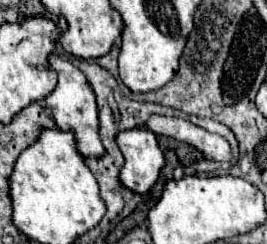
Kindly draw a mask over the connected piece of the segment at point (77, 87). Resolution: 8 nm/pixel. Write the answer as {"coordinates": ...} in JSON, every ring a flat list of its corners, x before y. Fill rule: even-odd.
{"coordinates":[[51,55,49,65,57,73,59,83,57,83,55,91,45,99,45,105,53,109,53,119,55,119,57,127,61,131,71,131,75,135,77,149,83,157,87,157,87,159,103,157,105,149,103,149,101,139,99,139,99,109,97,109,95,93,93,93,89,81,85,79,85,75,73,63,61,59,59,55]]}

